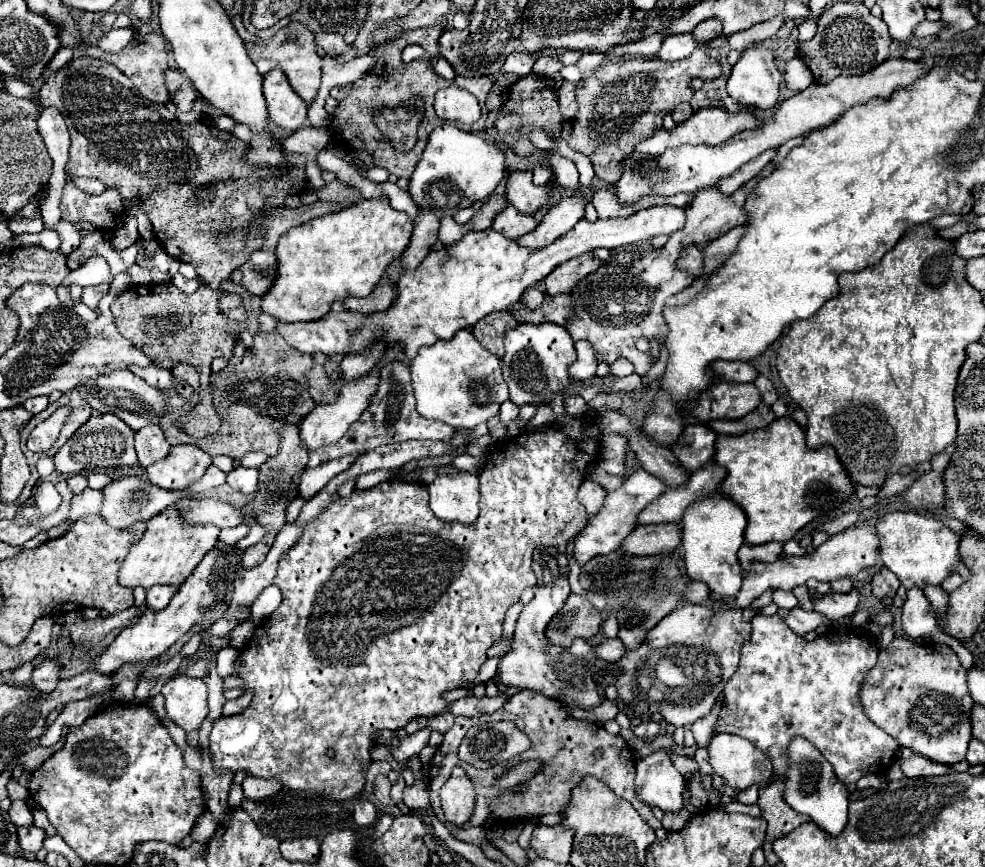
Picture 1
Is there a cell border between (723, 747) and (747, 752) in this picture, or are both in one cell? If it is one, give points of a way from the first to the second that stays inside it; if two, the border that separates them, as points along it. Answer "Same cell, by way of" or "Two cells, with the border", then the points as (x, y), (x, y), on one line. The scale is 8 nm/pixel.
Same cell, by way of (735, 746)

